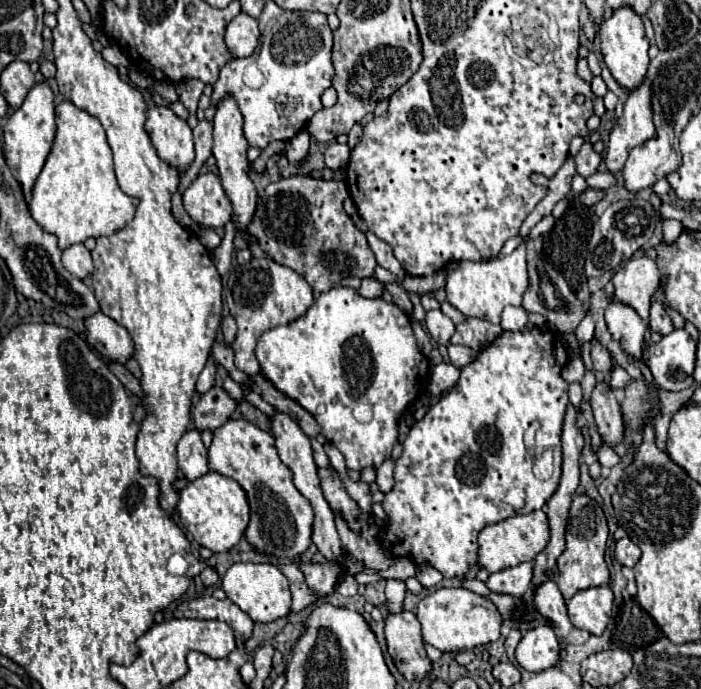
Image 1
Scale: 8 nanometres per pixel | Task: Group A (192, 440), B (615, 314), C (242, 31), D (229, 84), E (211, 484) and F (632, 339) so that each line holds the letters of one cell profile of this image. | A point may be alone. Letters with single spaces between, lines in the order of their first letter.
A
B F
C
D
E

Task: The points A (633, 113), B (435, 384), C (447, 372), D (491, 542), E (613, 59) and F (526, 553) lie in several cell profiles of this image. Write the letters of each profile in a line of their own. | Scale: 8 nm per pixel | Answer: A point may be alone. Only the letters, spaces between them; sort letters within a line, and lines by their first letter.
A
B C
D F
E

